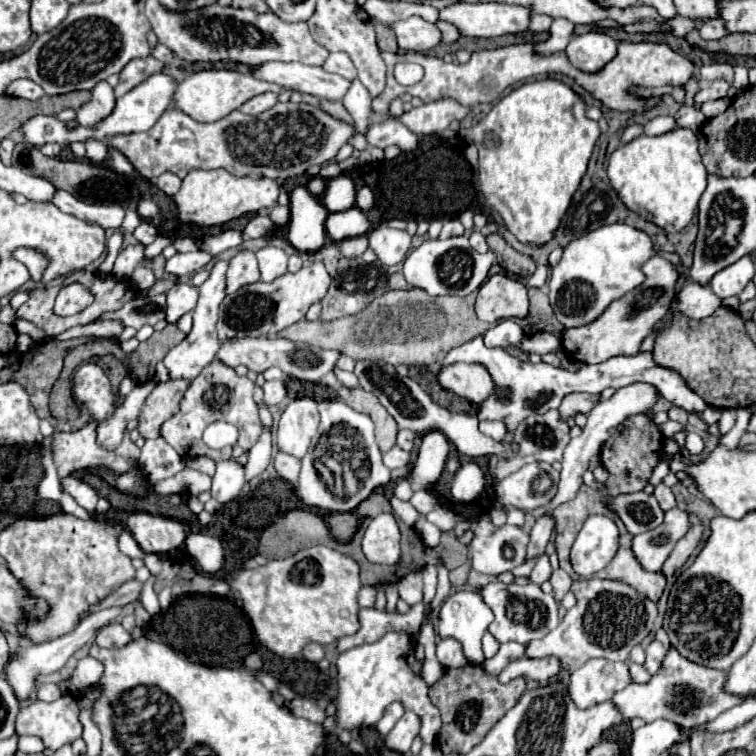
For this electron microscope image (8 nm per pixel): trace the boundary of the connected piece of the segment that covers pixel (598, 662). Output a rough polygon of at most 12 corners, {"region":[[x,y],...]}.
{"region":[[594,658],[570,674],[584,710],[612,700],[632,678],[628,662]]}

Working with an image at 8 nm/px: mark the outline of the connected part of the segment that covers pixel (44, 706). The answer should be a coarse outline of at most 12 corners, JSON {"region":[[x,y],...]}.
{"region":[[78,696],[40,700],[20,710],[16,732],[50,750],[82,734]]}

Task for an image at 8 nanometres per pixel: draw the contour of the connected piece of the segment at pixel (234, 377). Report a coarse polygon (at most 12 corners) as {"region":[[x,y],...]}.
{"region":[[220,360],[182,396],[160,436],[182,456],[228,460],[202,442],[210,422],[240,430],[250,450],[262,424],[254,382]]}

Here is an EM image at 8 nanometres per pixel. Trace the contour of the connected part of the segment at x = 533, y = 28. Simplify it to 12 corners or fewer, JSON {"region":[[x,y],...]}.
{"region":[[534,14],[530,32],[546,32],[552,24],[550,16]]}

